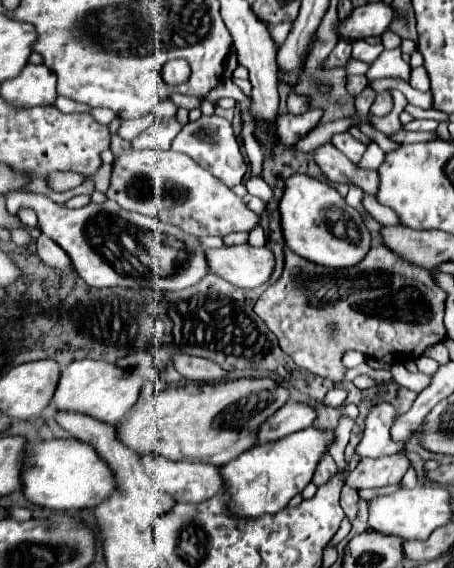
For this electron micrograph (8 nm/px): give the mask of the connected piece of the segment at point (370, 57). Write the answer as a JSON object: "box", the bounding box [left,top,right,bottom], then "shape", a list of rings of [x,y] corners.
{"box":[352,39,384,63],"shape":[[[356,39],[352,43],[352,57],[358,59],[358,61],[364,61],[364,63],[374,63],[380,57],[382,51],[384,51],[382,43],[380,45],[370,45],[370,43],[360,41],[360,39]]]}

